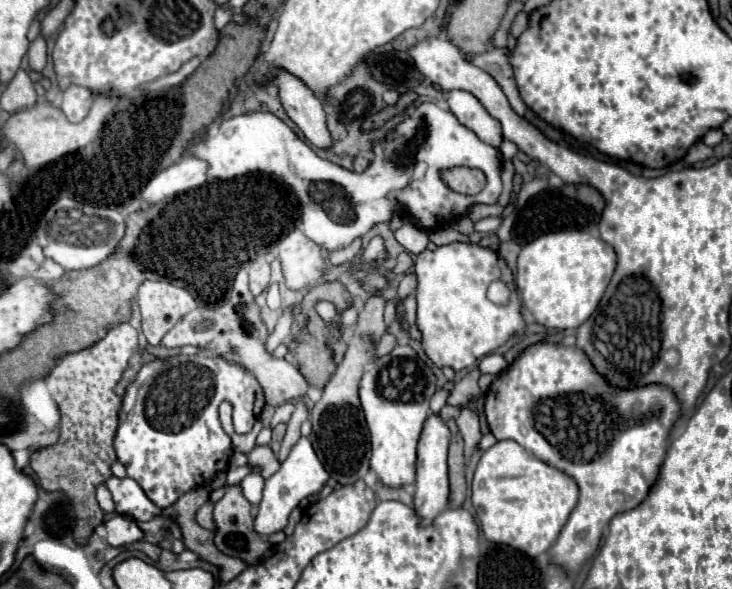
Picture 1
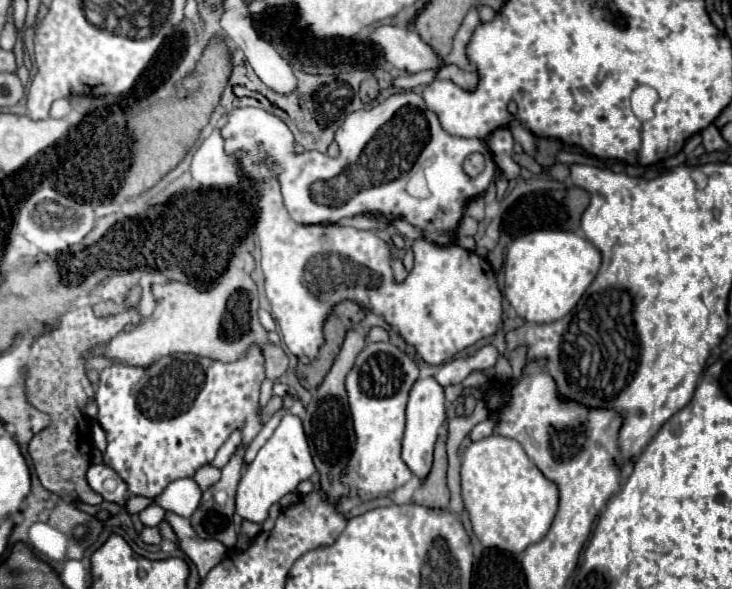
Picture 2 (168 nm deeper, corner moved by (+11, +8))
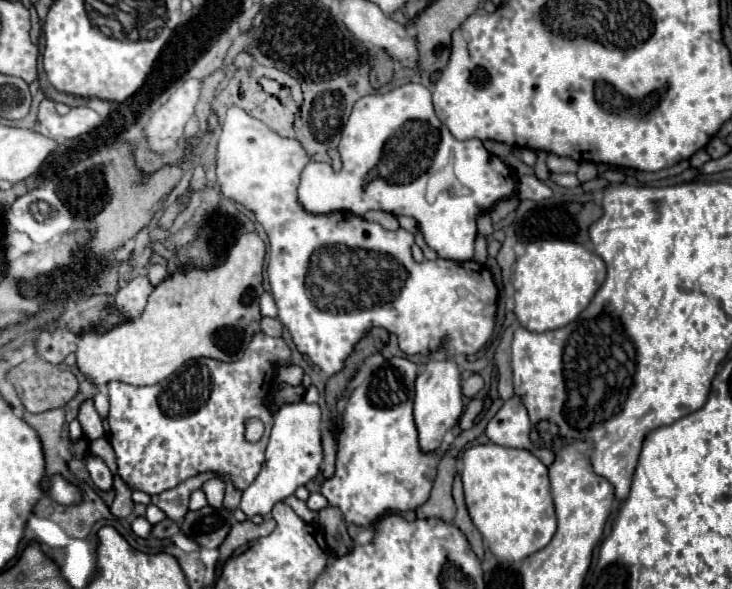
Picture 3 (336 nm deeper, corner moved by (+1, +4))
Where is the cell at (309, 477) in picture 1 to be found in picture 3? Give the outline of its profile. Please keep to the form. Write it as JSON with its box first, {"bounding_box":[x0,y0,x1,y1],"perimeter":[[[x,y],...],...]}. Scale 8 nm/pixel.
{"bounding_box":[239,401,323,519],"perimeter":[[[305,401],[283,405],[275,415],[275,425],[269,437],[265,463],[257,479],[243,491],[243,499],[239,509],[251,519],[253,515],[269,515],[271,509],[293,495],[299,485],[307,485],[317,477],[323,461],[321,451],[321,411],[319,405],[309,405]]]}

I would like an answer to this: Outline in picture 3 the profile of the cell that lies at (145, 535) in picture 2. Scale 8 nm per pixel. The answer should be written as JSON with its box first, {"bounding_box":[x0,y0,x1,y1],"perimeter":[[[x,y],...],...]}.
{"bounding_box":[131,517,153,539],"perimeter":[[[143,517],[135,519],[135,521],[131,523],[131,529],[133,529],[139,537],[143,537],[143,539],[151,539],[151,529],[153,529],[153,525],[151,525],[147,519],[143,519]]]}

